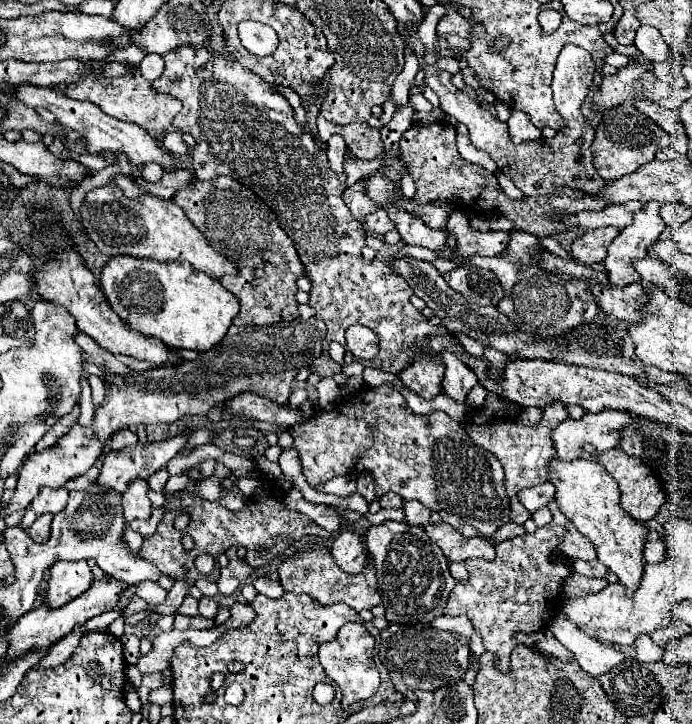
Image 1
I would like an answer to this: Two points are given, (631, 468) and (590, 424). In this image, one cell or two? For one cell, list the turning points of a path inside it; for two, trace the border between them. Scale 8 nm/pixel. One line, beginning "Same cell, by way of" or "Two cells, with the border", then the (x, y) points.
Two cells, with the border (581, 457), (583, 448), (586, 445), (595, 447), (597, 452), (606, 452), (607, 450), (616, 448), (619, 445)

